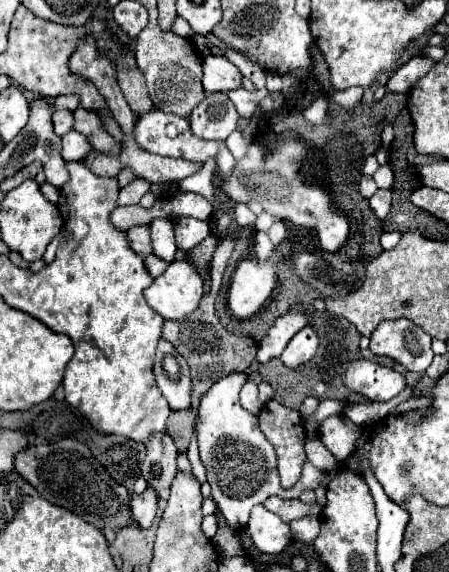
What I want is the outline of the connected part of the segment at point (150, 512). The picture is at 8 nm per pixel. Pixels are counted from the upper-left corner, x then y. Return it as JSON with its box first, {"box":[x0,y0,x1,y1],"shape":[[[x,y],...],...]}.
{"box":[131,487,157,527],"shape":[[[147,487],[141,495],[131,497],[131,513],[139,527],[151,527],[157,513],[157,493],[153,487]]]}

